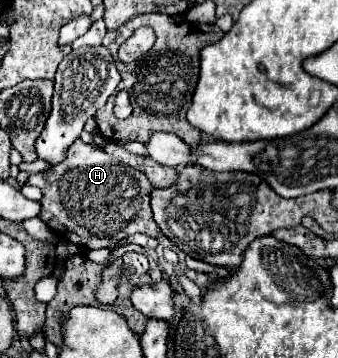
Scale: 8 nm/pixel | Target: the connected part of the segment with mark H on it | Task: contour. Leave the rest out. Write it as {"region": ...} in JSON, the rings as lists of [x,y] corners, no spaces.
{"region":[[[74,141],[64,159],[64,169],[58,169],[54,174],[48,169],[30,175],[26,183],[40,187],[44,193],[40,219],[54,233],[86,249],[102,249],[134,233],[150,237],[158,237],[160,233],[150,211],[150,193],[154,187],[146,175],[116,161],[94,143]]]}

